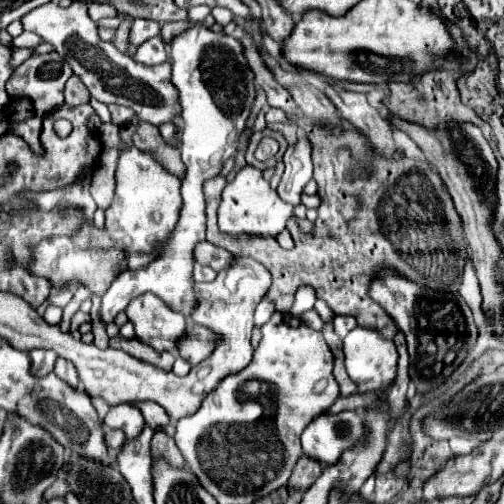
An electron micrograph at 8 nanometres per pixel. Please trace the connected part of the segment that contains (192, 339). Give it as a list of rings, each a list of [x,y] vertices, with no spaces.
[[[188,324],[186,336],[180,340],[180,356],[186,358],[192,366],[206,360],[208,354],[212,354],[216,350],[218,342],[216,342],[216,334],[212,330],[206,330],[198,324]]]

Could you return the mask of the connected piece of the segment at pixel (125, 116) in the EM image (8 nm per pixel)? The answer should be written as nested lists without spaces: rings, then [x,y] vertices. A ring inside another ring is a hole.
[[[112,104],[112,123],[117,126],[121,126],[126,122],[126,120],[130,120],[134,116],[134,110],[132,108],[126,108],[126,106]]]

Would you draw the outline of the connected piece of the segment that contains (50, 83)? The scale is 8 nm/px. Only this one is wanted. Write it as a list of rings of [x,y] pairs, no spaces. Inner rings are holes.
[[[56,52],[46,54],[46,56],[30,56],[26,62],[22,62],[6,82],[6,92],[8,96],[26,96],[34,100],[36,106],[36,116],[44,118],[48,112],[56,110],[64,102],[64,84],[72,76],[70,66],[66,66],[64,58],[60,58]]]

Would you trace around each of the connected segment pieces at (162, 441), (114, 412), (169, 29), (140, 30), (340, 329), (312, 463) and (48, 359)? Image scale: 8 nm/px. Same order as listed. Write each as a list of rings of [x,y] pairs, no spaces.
[[[164,430],[154,432],[150,448],[152,448],[152,458],[164,458],[164,460],[168,460],[170,466],[174,466],[178,470],[184,466],[184,458],[182,458],[174,438],[168,438]]]
[[[118,404],[118,406],[112,406],[104,418],[104,422],[110,426],[110,428],[122,428],[126,438],[134,438],[138,436],[138,432],[142,432],[144,428],[144,418],[142,414],[130,406],[130,404]]]
[[[164,22],[161,27],[160,36],[168,44],[174,34],[180,34],[180,30],[184,30],[184,26],[188,26],[188,24],[186,22]]]
[[[136,18],[132,23],[128,42],[130,44],[134,44],[136,47],[140,46],[140,44],[144,43],[146,40],[152,38],[154,34],[158,34],[158,32],[154,32],[154,28],[158,30],[158,28],[160,28],[160,24],[158,24],[158,22],[154,22],[154,20]]]
[[[336,316],[336,318],[334,318],[334,332],[336,332],[340,338],[346,338],[348,332],[350,332],[352,328],[356,328],[356,326],[358,326],[356,318],[344,318],[344,316]]]
[[[302,456],[300,462],[296,464],[296,470],[292,472],[290,476],[290,482],[288,482],[288,494],[296,494],[296,492],[304,492],[308,490],[308,486],[312,486],[312,482],[322,474],[322,466],[320,462],[308,458],[308,456]]]
[[[32,350],[30,360],[32,360],[32,374],[44,376],[44,374],[50,374],[54,370],[58,356],[52,350]]]

